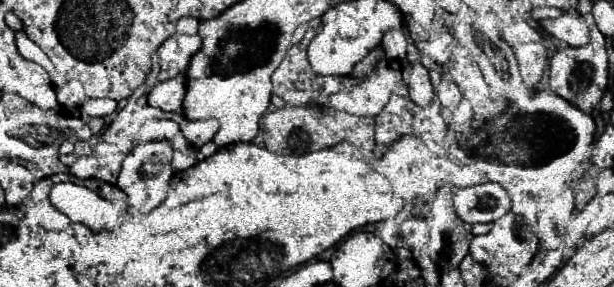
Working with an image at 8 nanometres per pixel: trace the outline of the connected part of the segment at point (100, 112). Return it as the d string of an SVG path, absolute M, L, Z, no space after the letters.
M87 99L81 107L81 113L89 117L107 117L115 111L115 107L117 103L111 99Z

